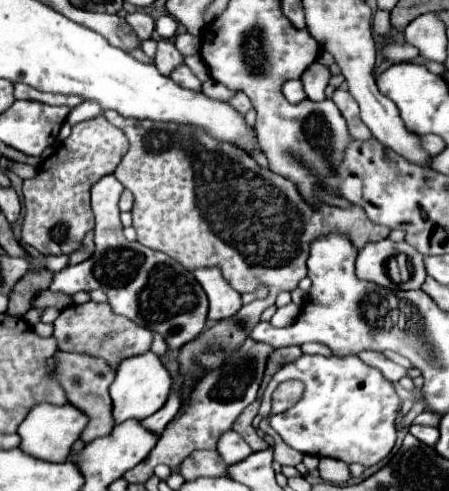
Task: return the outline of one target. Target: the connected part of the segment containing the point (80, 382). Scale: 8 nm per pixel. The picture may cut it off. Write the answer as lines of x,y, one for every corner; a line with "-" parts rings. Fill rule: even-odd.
58,350
52,358
48,358
46,364
50,368
50,376
58,380
58,384
62,386
68,404
72,404
74,408
78,408
88,416
88,426
84,428
80,438
84,442
92,442
94,438
110,434
114,428
114,422
110,414
112,402
108,396
108,386
116,376
116,368
112,368
104,358
98,358
98,356
80,354
80,352
62,352
62,350

